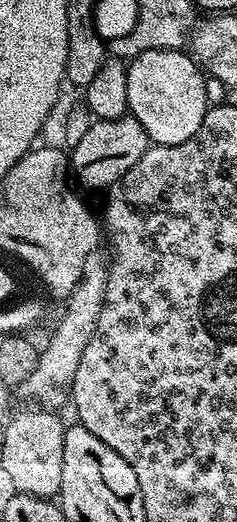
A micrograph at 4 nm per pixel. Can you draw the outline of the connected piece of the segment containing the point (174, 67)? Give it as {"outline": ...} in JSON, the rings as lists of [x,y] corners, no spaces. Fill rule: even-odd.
{"outline":[[[152,49],[129,60],[128,105],[129,114],[144,125],[151,144],[180,145],[200,129],[208,110],[206,101],[207,76],[185,50]]]}

